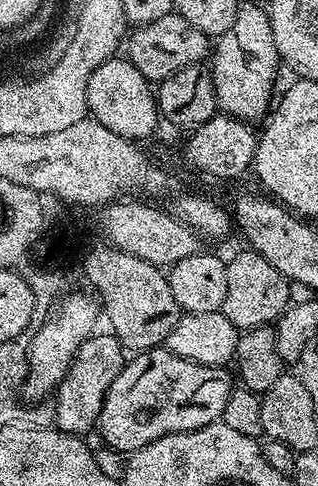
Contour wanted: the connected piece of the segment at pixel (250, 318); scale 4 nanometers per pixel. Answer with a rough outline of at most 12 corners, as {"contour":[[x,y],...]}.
{"contour":[[252,249],[228,256],[221,310],[238,332],[276,324],[289,280]]}

